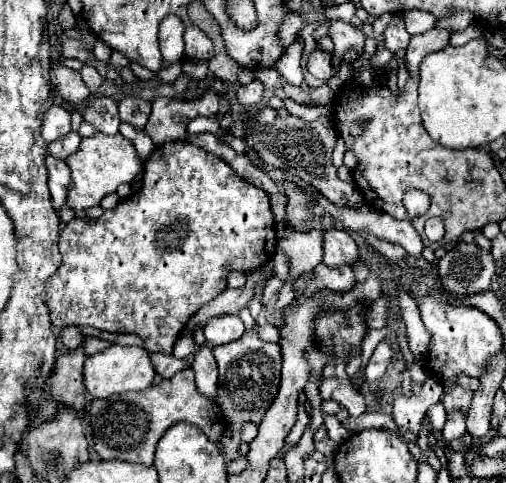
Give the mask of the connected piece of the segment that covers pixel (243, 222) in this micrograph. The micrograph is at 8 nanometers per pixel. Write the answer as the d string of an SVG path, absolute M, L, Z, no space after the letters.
M189 141L165 143L161 147L155 147L155 151L145 161L143 185L137 193L123 199L115 209L103 211L103 215L99 219L75 217L63 227L63 231L59 235L59 251L63 255L63 261L59 265L59 269L51 275L51 279L47 283L47 293L45 293L45 303L51 309L51 315L49 315L51 325L55 325L55 327L83 325L83 327L93 327L97 331L107 331L107 333L135 333L145 341L147 351L171 353L173 343L177 341L177 337L185 329L189 317L225 289L225 285L227 285L225 267L235 269L235 271L243 271L243 273L255 271L257 267L261 267L273 259L275 249L277 249L277 231L275 231L275 221L273 221L273 213L269 207L269 197L263 189L257 189L255 185L237 177L235 171L223 159L199 149L197 145L193 145Z

